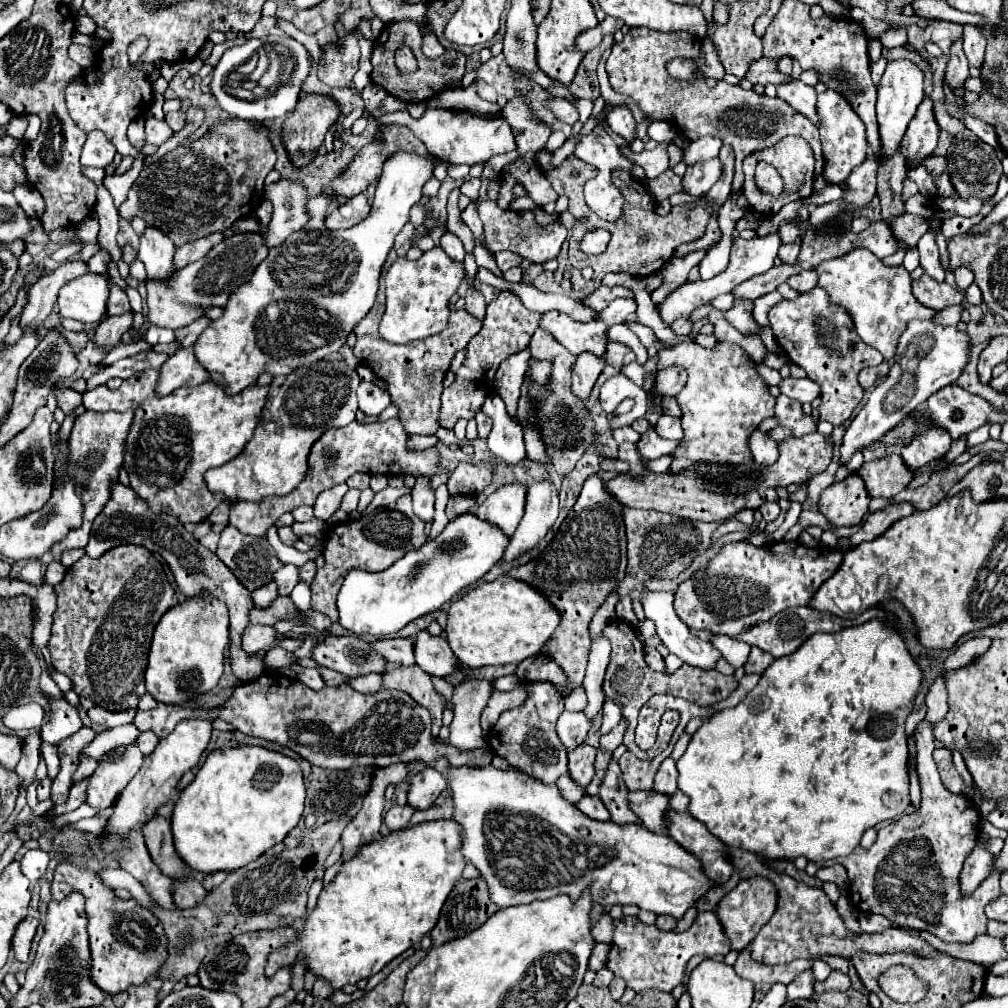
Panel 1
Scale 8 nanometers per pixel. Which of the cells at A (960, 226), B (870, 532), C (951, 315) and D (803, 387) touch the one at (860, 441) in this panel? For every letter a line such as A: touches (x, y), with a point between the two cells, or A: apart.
A: apart
B: apart
C: touches (941, 325)
D: apart

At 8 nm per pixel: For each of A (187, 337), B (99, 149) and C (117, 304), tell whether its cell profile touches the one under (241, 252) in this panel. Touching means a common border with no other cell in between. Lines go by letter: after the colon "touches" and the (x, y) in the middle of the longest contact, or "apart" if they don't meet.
A: touches (188, 323)
B: apart
C: apart

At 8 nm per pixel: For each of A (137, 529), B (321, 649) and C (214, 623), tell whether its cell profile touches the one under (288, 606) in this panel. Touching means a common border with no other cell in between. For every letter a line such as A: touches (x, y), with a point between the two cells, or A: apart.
A: touches (249, 616)
B: apart
C: apart

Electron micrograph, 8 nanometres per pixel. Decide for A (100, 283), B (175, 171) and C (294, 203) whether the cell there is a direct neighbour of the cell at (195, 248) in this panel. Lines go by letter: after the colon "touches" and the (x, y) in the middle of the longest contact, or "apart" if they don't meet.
A: apart
B: touches (199, 237)
C: apart

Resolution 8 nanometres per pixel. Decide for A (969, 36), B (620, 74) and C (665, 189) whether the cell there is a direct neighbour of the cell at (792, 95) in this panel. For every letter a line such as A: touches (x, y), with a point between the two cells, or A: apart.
A: apart
B: touches (797, 110)
C: apart

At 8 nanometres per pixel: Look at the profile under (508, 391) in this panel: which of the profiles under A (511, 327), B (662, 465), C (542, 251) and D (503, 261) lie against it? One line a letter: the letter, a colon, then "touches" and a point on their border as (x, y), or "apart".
A: touches (505, 360)
B: apart
C: apart
D: apart

